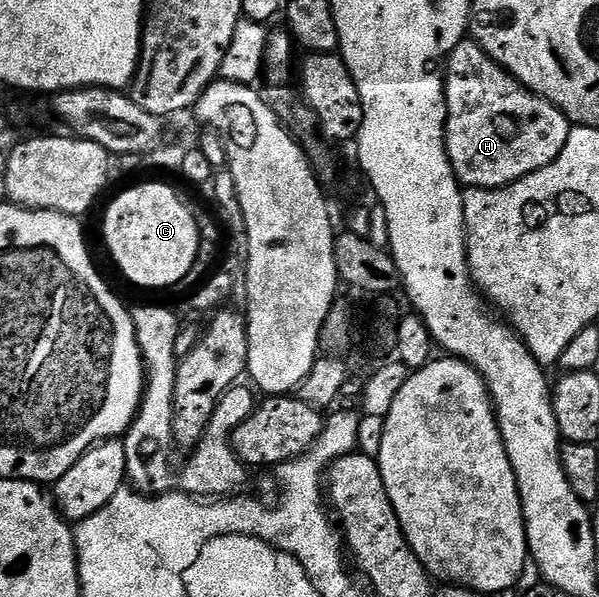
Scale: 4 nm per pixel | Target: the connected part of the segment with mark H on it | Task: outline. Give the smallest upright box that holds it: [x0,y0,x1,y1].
[444,38,570,188]

